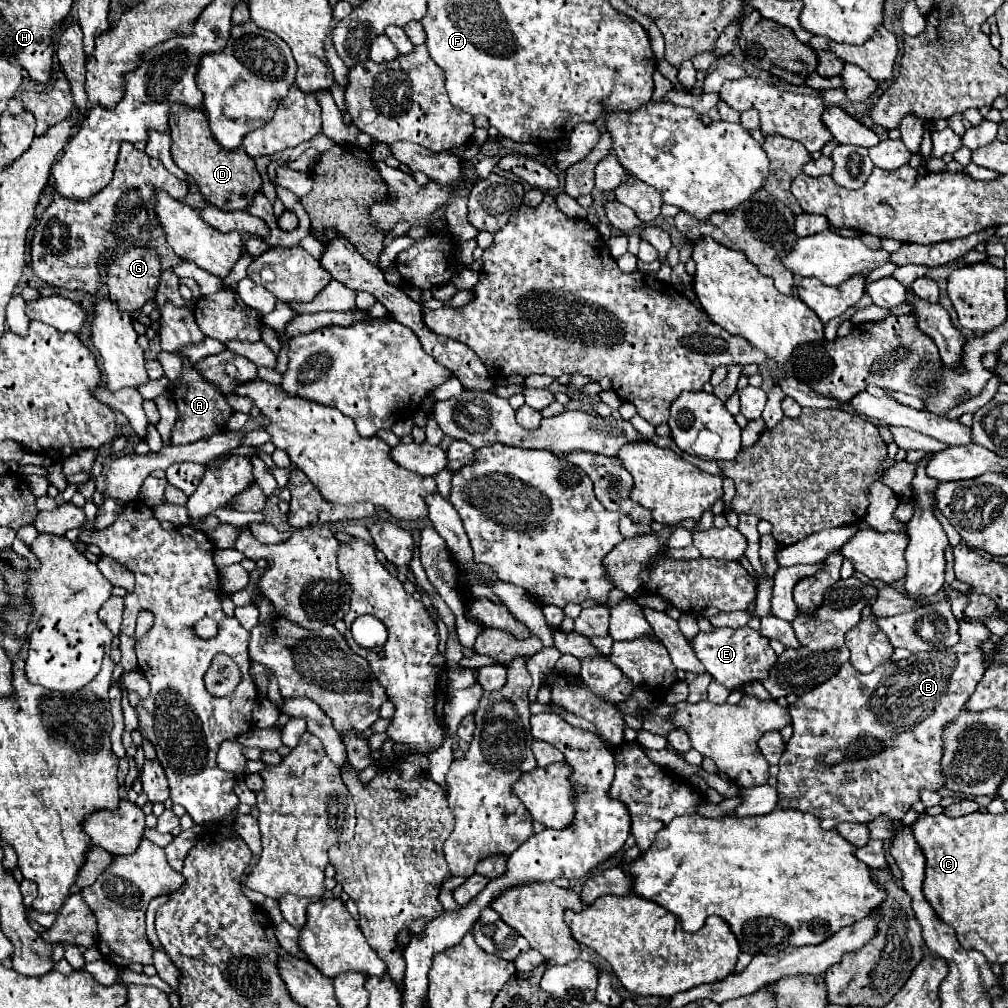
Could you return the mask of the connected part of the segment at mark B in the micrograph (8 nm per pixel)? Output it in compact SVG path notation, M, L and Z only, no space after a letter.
M961 620L961 628L959 628L961 640L959 644L955 644L953 648L941 650L941 652L921 652L921 654L911 654L907 660L899 660L899 662L887 662L879 668L875 668L869 674L861 674L857 672L849 662L845 662L841 666L841 670L829 678L825 684L819 684L817 688L801 694L797 698L797 702L793 702L789 706L789 714L793 720L793 736L787 742L787 750L779 760L779 774L777 774L777 796L779 796L779 806L781 808L795 808L801 812L809 812L813 816L819 818L821 828L825 830L833 830L837 824L841 822L863 822L867 824L869 820L877 818L877 816L889 816L891 820L901 820L905 816L905 812L919 802L919 792L921 790L933 790L939 792L941 790L941 782L945 782L939 776L939 762L941 762L941 728L949 722L955 720L961 712L961 708L965 706L965 702L969 700L969 696L973 694L975 686L979 684L985 668L983 668L983 652L981 652L981 642L985 642L991 632L981 624L981 622L965 622Z

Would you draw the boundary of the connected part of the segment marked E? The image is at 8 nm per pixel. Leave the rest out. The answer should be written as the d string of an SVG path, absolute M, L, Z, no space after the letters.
M749 626L737 628L737 630L715 628L713 632L699 632L689 642L691 642L691 648L695 650L695 656L707 668L707 672L713 676L713 680L729 690L755 682L755 680L761 682L777 660L777 654L769 646L769 638L761 636L761 632L751 630Z

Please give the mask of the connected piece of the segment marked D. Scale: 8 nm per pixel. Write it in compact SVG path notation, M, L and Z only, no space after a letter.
M179 102L173 104L169 108L169 130L173 140L171 156L175 164L195 178L199 192L205 196L205 200L209 200L209 204L227 212L245 210L247 204L251 204L255 192L261 188L261 174L257 172L253 158L243 148L221 148L213 140L209 124L205 124L205 114L199 108L187 108Z

